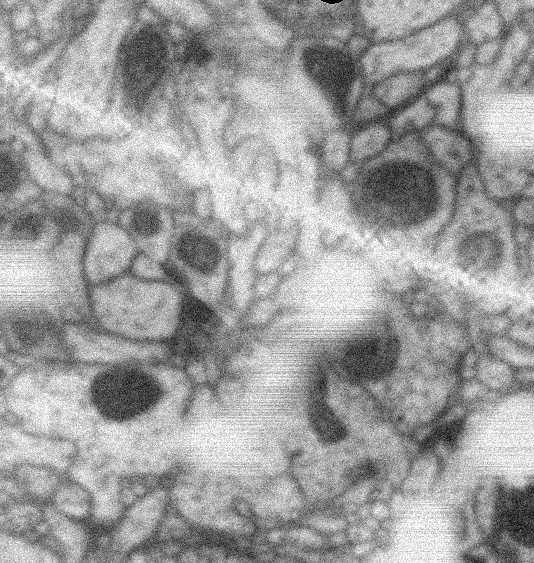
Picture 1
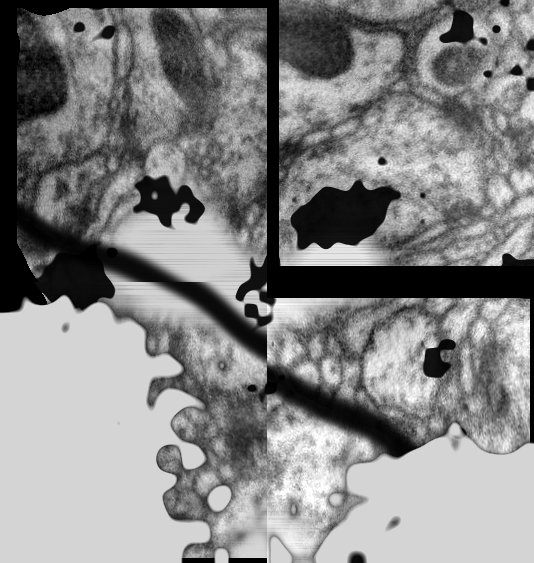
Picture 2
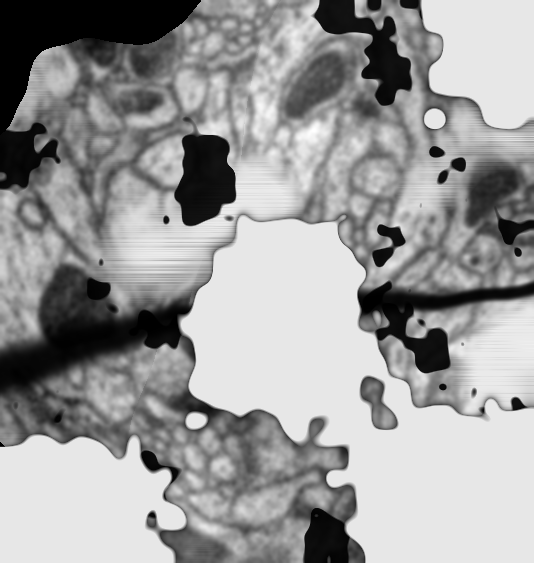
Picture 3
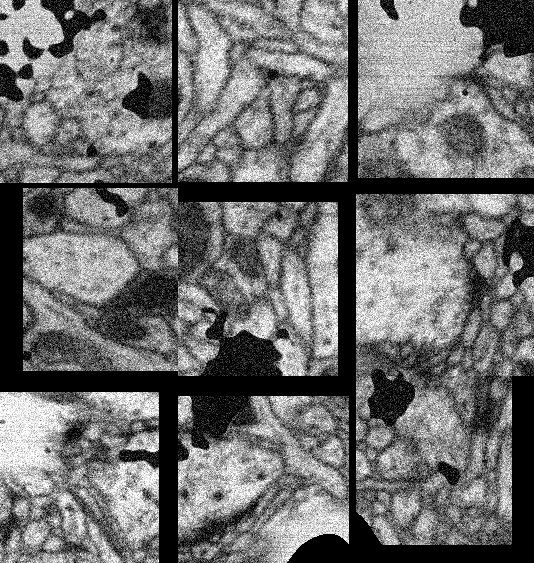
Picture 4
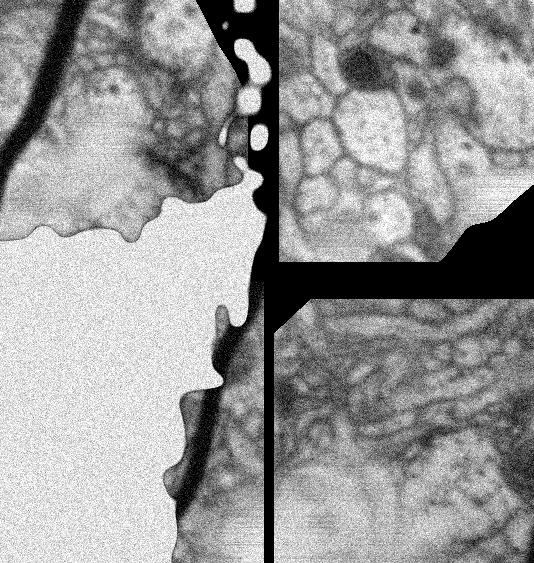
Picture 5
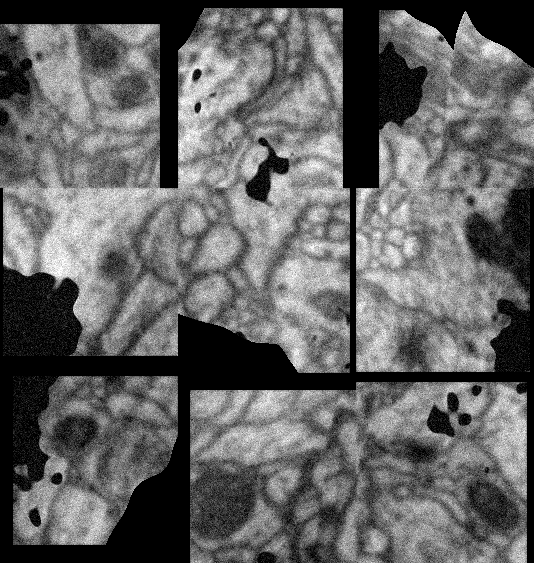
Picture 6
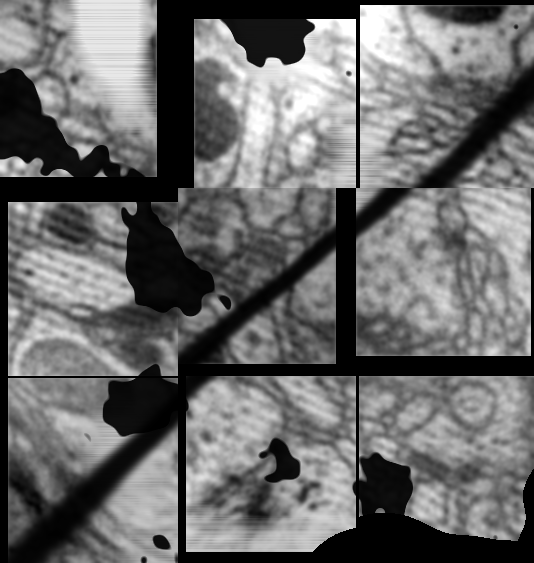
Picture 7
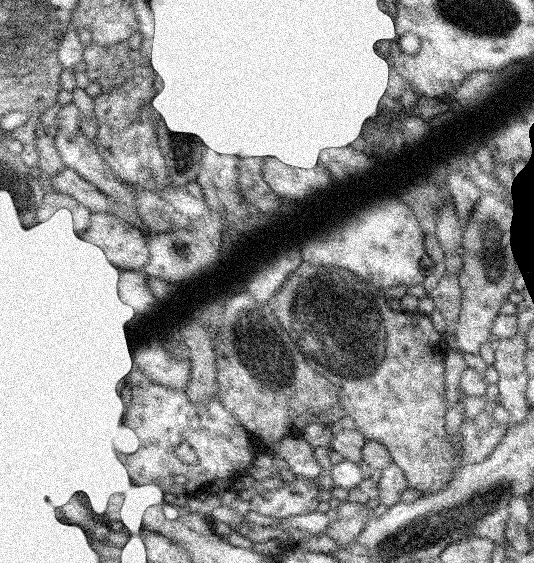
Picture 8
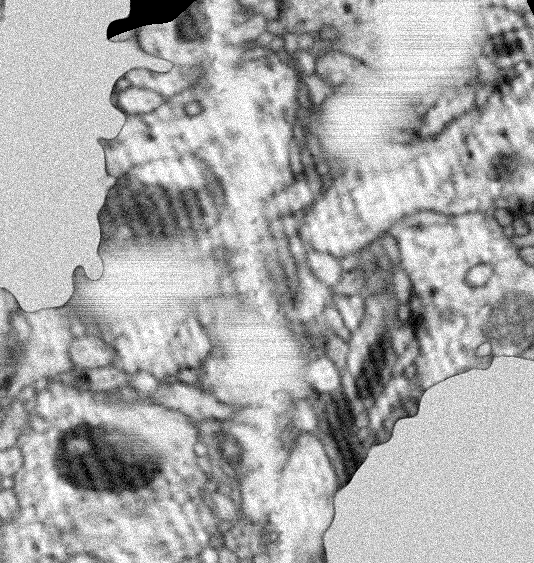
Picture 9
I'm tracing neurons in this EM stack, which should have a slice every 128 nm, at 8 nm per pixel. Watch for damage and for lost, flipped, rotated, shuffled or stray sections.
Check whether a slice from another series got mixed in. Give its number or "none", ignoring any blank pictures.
2

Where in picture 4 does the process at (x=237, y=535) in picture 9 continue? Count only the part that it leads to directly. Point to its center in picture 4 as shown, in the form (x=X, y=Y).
(x=39, y=211)

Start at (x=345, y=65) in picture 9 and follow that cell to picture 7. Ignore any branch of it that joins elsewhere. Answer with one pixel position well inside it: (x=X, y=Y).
(x=415, y=413)

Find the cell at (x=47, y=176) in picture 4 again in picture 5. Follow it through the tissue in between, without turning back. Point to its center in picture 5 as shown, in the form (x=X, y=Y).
(x=314, y=192)

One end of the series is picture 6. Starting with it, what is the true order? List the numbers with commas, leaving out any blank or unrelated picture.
6, 1, 3, 8, 5, 4, 7, 9

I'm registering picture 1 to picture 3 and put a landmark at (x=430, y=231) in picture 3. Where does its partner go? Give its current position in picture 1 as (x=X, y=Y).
(x=313, y=142)

